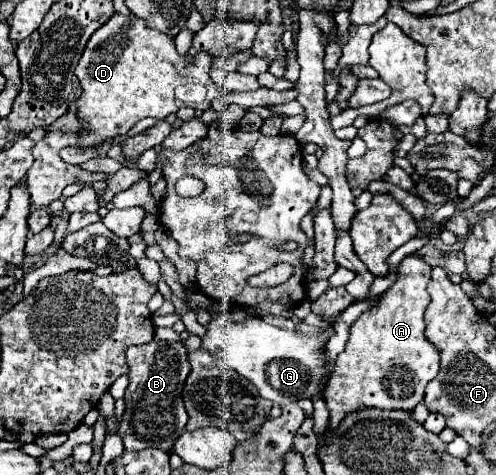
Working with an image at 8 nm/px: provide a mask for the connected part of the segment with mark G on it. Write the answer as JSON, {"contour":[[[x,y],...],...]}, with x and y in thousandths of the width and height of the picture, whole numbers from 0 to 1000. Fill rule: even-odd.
{"contour":[[[462,661],[429,665],[405,716],[405,733],[438,754],[442,771],[478,779],[490,796],[506,800],[530,838],[554,851],[583,851],[603,838],[631,838],[643,821],[651,779],[651,737],[671,707],[671,691],[635,691],[607,678],[603,695],[567,695],[538,682],[530,669],[494,669],[474,678]]]}

